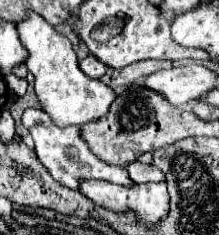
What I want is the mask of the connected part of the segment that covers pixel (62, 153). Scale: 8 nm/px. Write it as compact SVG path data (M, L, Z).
M28 108L22 116L22 124L28 128L28 132L34 138L34 146L36 146L36 156L38 160L48 168L48 172L52 174L52 178L56 178L60 184L72 188L72 190L80 190L80 182L82 180L90 180L90 178L98 178L98 180L108 180L120 186L134 186L134 182L130 180L130 176L126 174L126 168L120 166L110 166L102 160L98 160L86 146L86 142L80 136L80 128L78 126L68 126L68 128L58 128L48 114L42 114L42 110L34 110Z

